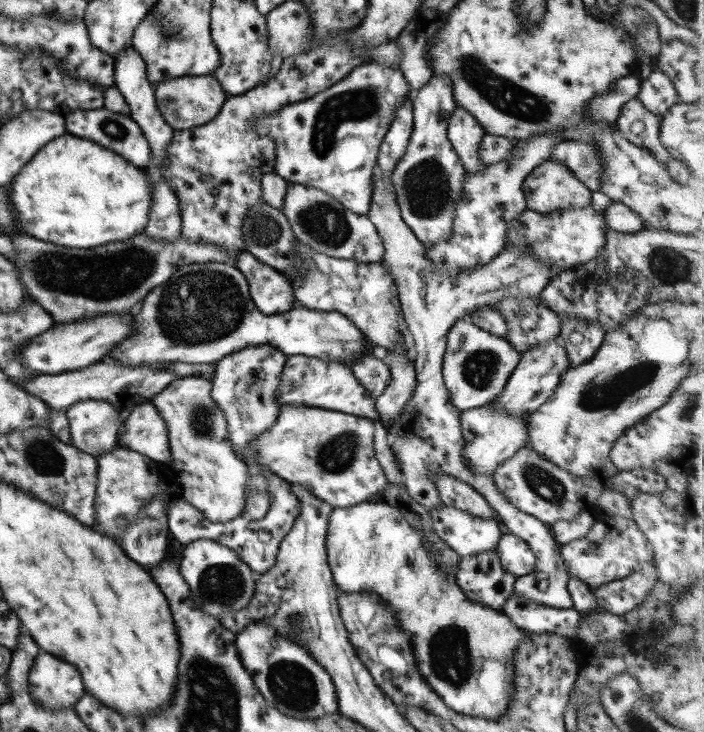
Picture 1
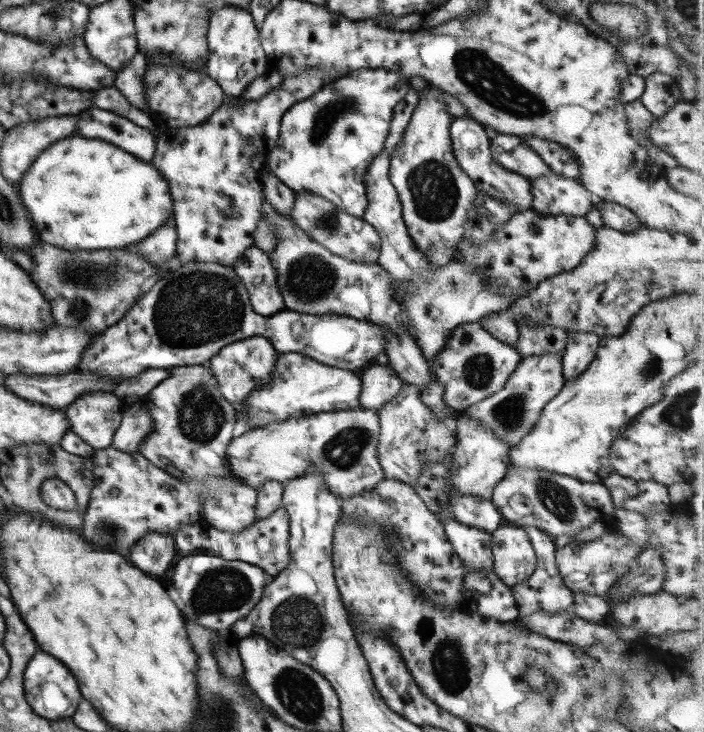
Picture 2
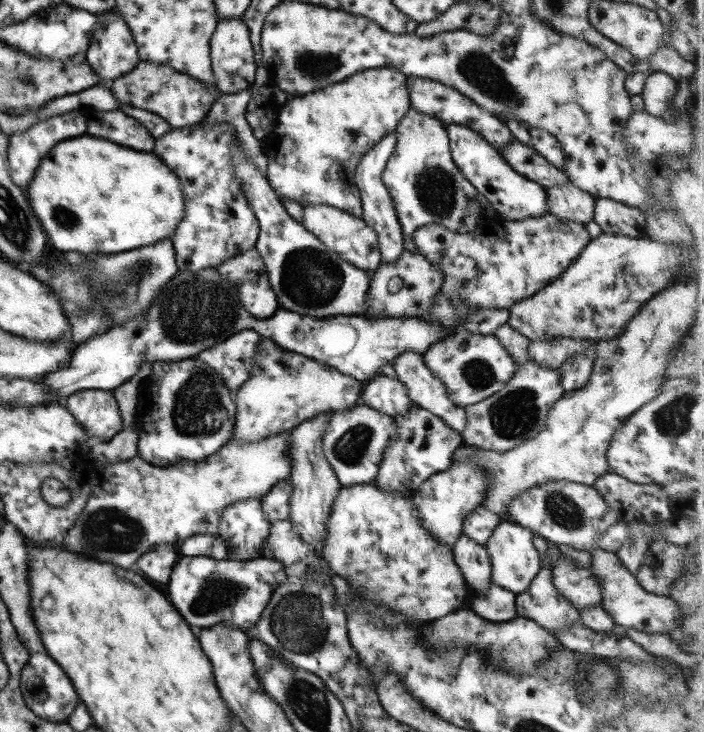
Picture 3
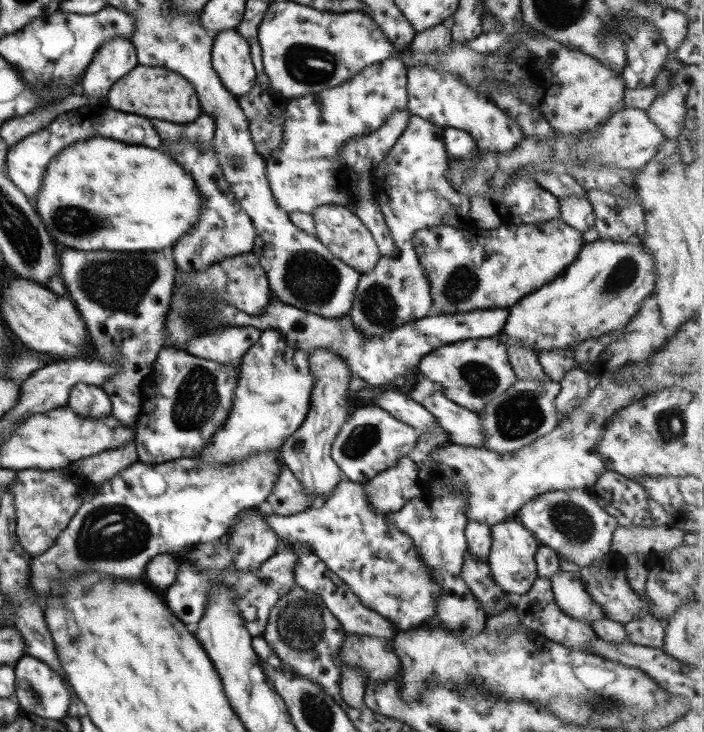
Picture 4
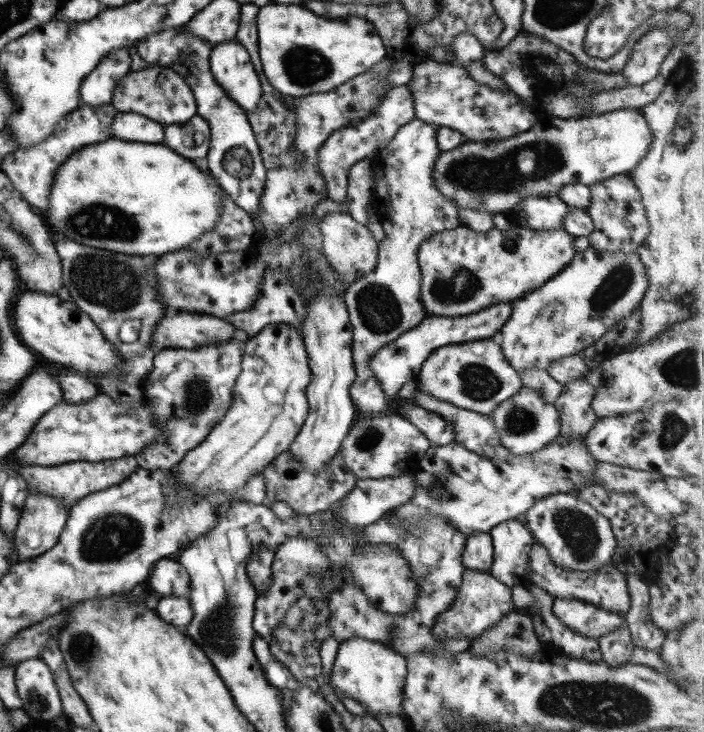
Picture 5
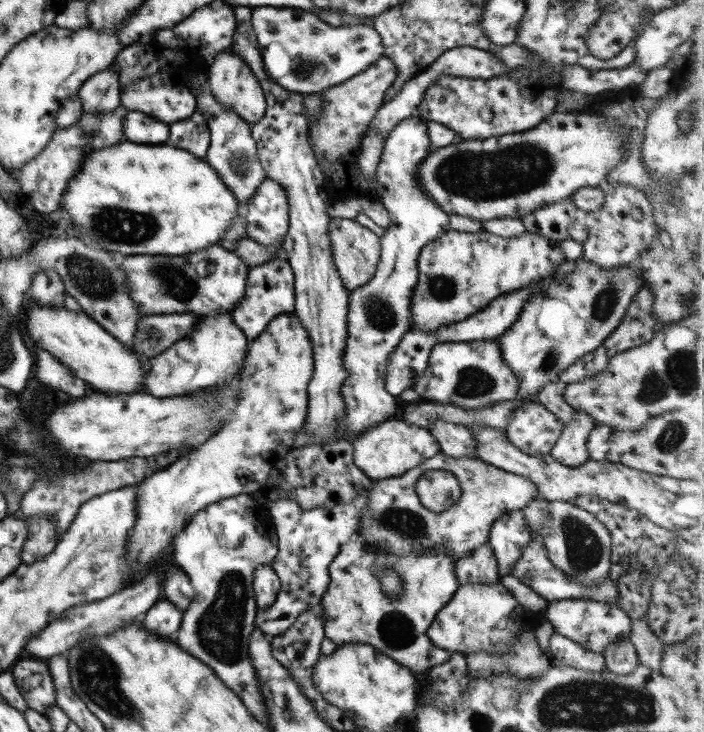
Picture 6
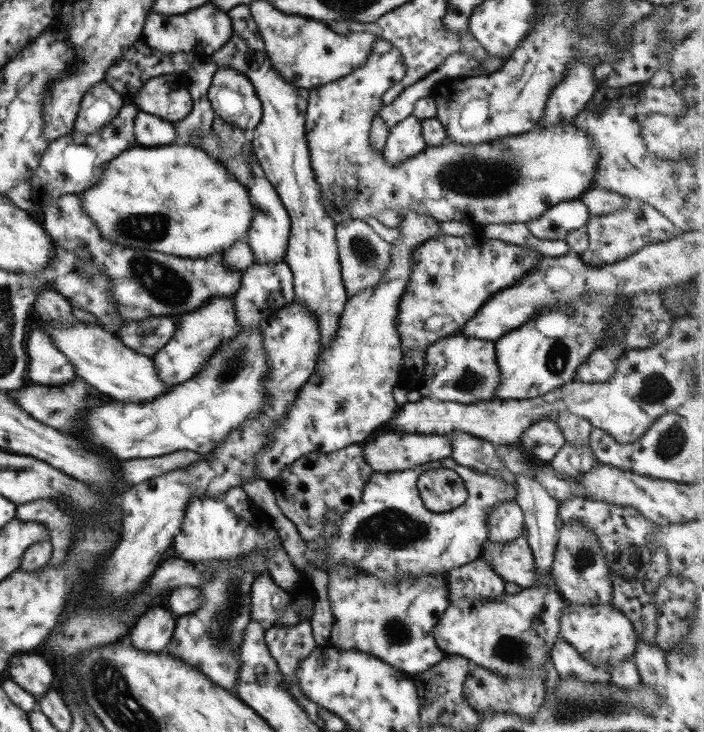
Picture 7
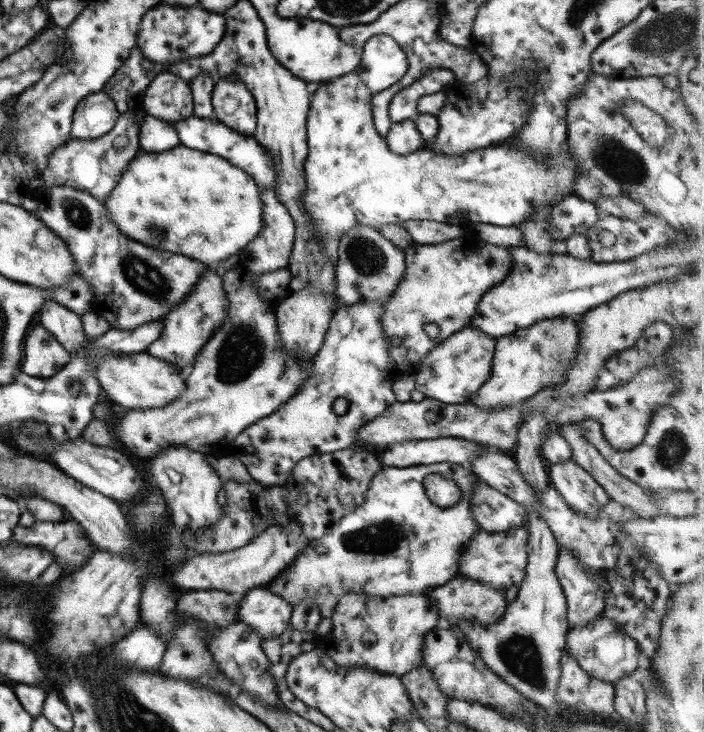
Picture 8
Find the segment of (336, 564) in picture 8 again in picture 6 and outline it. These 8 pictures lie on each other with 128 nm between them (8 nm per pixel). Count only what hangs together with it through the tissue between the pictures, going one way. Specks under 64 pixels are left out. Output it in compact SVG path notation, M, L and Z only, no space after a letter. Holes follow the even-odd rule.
M439 452L430 456L422 464L407 470L402 476L383 478L383 480L371 479L369 483L369 504L367 504L367 508L359 516L359 524L357 524L357 530L355 530L354 535L361 535L367 541L367 544L381 549L383 553L391 551L393 555L405 555L405 553L419 551L419 549L427 547L437 547L439 545L445 551L449 551L451 557L458 559L487 541L491 524L499 516L503 516L505 512L511 512L511 510L521 511L522 508L529 505L529 502L533 498L542 498L542 496L537 491L537 487L535 487L533 481L529 481L525 476L504 472L476 458L450 458L450 456ZM427 470L449 472L459 482L461 495L447 510L436 513L427 510L419 502L414 484Z

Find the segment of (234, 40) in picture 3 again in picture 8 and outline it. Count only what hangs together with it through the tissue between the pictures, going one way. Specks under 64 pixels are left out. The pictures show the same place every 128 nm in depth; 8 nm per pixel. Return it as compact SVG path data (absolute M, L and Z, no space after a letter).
M221 77L213 83L210 103L213 118L230 131L253 136L256 126L256 108L253 96L239 79Z

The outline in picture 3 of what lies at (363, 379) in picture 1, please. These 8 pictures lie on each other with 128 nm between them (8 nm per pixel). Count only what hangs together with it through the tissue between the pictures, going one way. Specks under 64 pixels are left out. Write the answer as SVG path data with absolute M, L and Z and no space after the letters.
M375 375L363 384L361 404L393 417L405 415L405 411L410 409L411 402L402 382L393 377Z

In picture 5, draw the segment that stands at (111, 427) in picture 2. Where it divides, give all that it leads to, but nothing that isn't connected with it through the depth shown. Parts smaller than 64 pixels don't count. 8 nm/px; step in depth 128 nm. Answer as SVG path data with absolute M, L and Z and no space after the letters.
M61 368L57 373L57 379L59 379L62 401L69 405L84 404L99 396L97 385L87 376Z

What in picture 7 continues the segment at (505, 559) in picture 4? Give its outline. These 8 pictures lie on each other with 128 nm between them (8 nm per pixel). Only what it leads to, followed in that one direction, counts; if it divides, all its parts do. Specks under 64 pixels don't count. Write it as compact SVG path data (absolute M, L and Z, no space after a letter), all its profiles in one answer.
M515 499L497 502L493 508L489 508L485 527L487 527L486 540L493 544L511 542L522 536L525 533L523 516Z

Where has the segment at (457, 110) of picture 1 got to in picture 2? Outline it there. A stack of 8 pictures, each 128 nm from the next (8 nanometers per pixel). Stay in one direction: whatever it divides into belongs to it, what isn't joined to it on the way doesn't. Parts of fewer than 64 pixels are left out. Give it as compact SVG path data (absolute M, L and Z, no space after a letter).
M469 116L455 117L452 119L448 133L451 141L452 153L457 161L457 164L459 167L461 167L461 170L473 181L473 186L475 186L477 192L487 193L489 197L493 196L495 199L499 199L499 201L503 203L511 203L511 205L515 207L515 212L520 213L522 210L532 210L528 180L523 178L523 176L519 176L517 173L503 168L503 166L499 166L499 164L497 164L497 162L491 158L491 150L489 150L489 137L484 130L485 129L482 127L481 123L477 123Z

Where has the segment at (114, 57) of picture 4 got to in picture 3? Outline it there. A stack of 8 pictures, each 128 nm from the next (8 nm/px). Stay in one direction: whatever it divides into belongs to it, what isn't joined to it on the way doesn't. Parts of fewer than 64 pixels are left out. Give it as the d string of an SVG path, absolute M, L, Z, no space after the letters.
M116 8L107 9L99 14L99 21L89 37L89 45L84 52L85 61L93 69L95 75L99 75L99 85L104 86L109 81L127 74L140 61L133 42L133 35L127 28L127 23L119 15Z

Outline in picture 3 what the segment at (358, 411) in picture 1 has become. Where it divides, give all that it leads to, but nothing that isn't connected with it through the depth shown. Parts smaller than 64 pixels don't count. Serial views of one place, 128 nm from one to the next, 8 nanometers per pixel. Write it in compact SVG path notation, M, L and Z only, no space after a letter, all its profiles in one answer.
M261 338L249 378L233 392L235 418L229 441L259 441L293 429L315 414L351 408L362 388L363 384L349 375L295 352L285 351L271 340Z

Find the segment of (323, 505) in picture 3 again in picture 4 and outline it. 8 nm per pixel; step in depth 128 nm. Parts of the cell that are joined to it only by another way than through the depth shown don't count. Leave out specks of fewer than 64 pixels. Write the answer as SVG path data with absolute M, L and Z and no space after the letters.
M316 348L316 350L309 353L308 364L309 371L313 375L313 379L315 379L315 382L313 382L312 394L310 395L309 410L303 421L301 421L299 428L293 431L293 433L283 441L283 445L278 449L278 458L292 473L292 476L298 480L299 484L301 484L303 492L305 492L309 498L313 498L311 499L310 507L319 508L343 477L339 468L337 468L330 458L330 448L333 439L335 439L335 435L337 435L337 432L341 429L342 423L345 423L345 419L347 419L347 415L349 415L351 410L347 405L348 384L351 375L344 366L344 363L337 356L328 352L326 348Z

